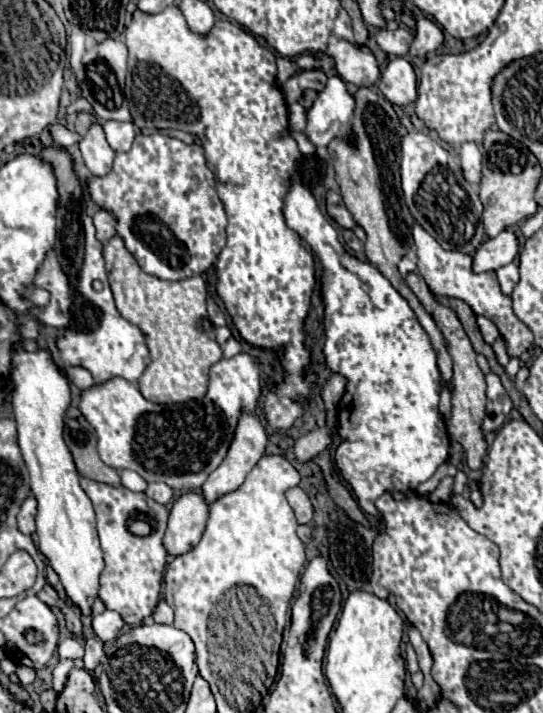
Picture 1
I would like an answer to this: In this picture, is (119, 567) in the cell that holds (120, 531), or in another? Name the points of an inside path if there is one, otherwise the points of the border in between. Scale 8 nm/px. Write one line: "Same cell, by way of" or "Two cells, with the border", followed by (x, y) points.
Same cell, by way of (116, 549)

